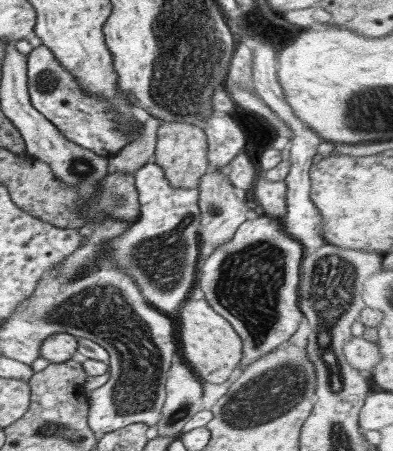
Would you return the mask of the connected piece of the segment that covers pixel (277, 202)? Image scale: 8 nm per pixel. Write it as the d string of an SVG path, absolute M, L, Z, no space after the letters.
M262 176L254 188L255 198L269 217L281 218L287 211L287 184L284 181L269 181Z

